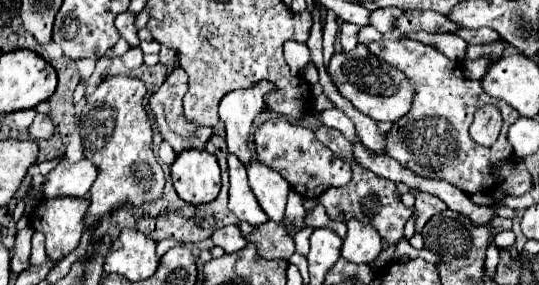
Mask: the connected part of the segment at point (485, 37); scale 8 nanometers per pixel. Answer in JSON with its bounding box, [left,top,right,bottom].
[455,30,499,44]

